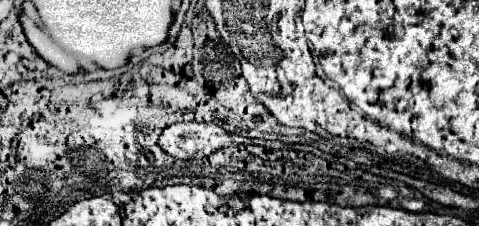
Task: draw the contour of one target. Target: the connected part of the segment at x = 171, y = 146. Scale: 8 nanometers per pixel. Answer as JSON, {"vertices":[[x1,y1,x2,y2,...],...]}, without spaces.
{"vertices":[[178,122,162,130,158,146,174,158,190,160,210,156,212,152,234,146,234,144,252,144,256,140,228,134,216,124,198,124,198,122]]}

